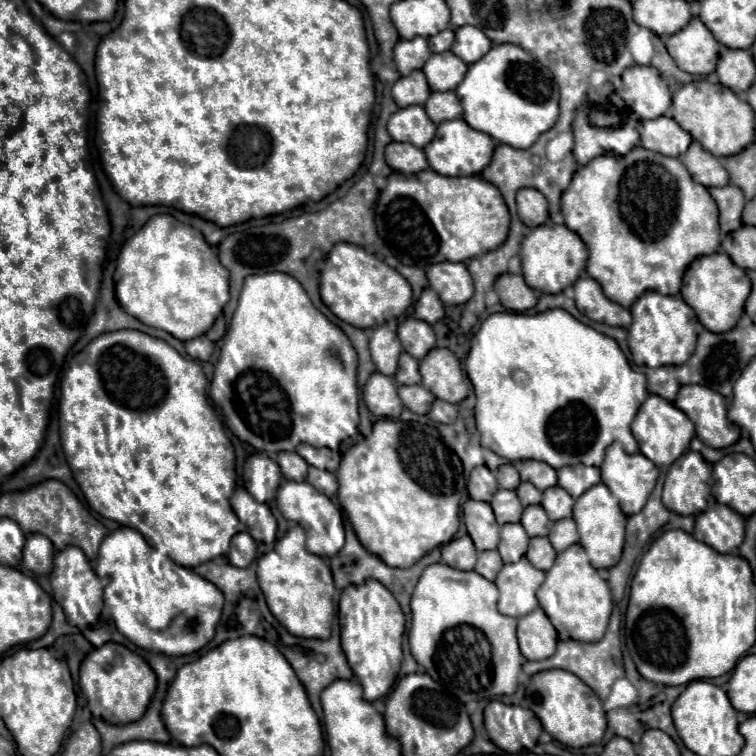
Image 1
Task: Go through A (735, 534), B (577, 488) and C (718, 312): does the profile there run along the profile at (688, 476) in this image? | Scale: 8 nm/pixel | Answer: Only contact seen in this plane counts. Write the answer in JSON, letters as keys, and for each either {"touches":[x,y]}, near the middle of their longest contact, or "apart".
{"A":{"touches":[702,511]},"B":"apart","C":"apart"}

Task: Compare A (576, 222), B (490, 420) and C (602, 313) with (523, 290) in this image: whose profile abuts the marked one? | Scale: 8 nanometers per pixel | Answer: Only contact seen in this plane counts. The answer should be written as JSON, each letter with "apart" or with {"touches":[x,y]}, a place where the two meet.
{"A":"apart","B":{"touches":[515,311]},"C":"apart"}

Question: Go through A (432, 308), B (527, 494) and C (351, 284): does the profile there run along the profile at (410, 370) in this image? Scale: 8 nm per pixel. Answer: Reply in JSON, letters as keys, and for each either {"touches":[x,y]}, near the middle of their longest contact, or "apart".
{"A":"apart","B":"apart","C":"apart"}

